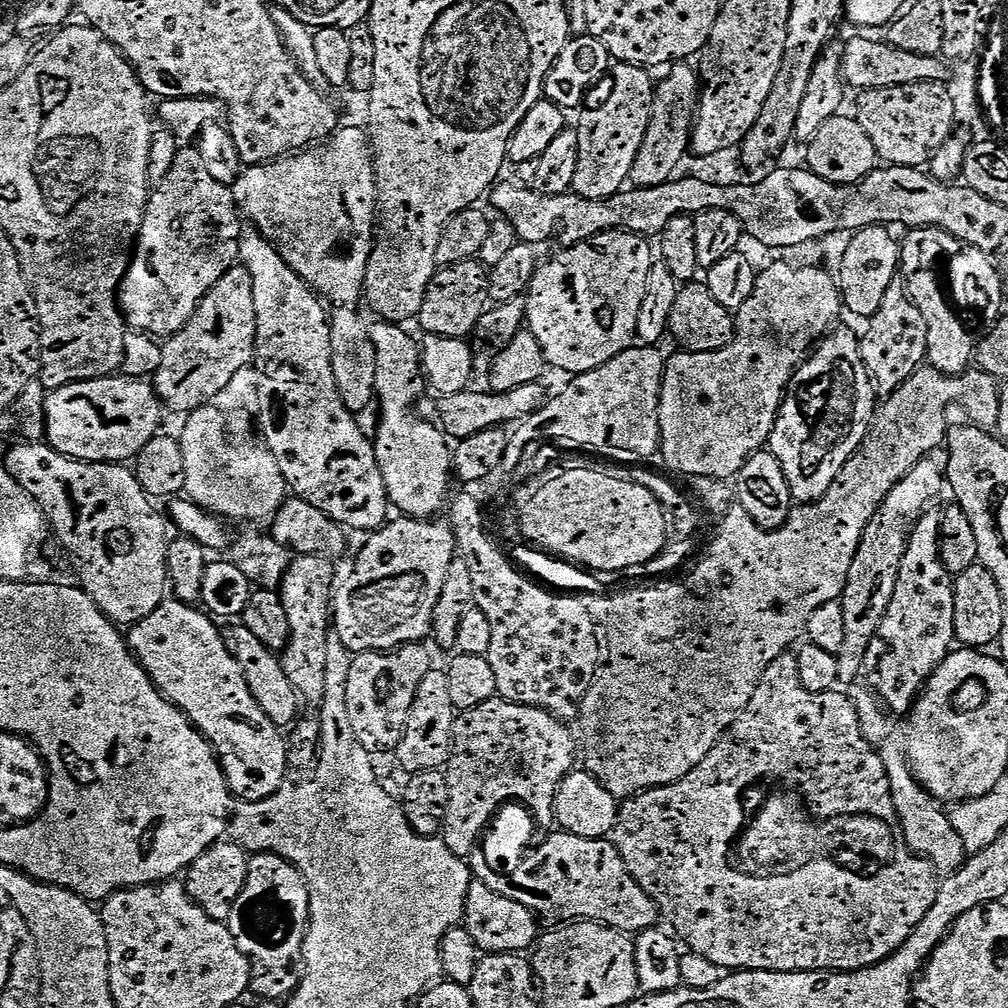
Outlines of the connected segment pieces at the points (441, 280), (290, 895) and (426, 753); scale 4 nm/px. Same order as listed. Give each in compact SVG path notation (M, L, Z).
M467 260L452 268L440 268L432 277L432 283L426 289L426 298L422 302L418 324L425 328L423 331L429 336L462 340L475 333L489 304L485 267L476 260Z
M273 852L255 853L248 862L248 877L244 883L242 894L234 902L232 914L226 923L234 942L238 942L238 950L242 950L242 954L248 957L248 963L252 966L251 991L253 993L256 991L264 1000L282 999L281 1001L283 1001L285 998L291 997L304 977L304 939L308 933L308 884L304 881L304 875L290 861L283 860L280 856L275 856Z
M429 670L426 678L418 686L418 694L414 698L414 706L410 710L404 738L398 749L400 764L408 774L443 769L452 759L454 733L458 728L458 710L450 700L447 671L436 671Z

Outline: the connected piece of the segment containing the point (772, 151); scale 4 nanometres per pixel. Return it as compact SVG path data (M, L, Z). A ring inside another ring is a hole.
M787 32L786 50L783 52L782 66L778 70L778 78L774 78L774 86L770 90L770 98L766 98L766 106L762 106L762 114L758 114L758 122L744 135L743 144L739 145L740 164L749 172L753 181L765 180L771 172L776 171L788 143L793 142L796 135L796 123L799 121L799 110L806 98L807 84L810 82L812 68L821 56L816 44L796 44L796 32Z

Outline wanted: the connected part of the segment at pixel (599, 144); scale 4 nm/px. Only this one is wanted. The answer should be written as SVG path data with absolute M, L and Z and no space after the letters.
M617 63L610 72L612 89L597 108L581 111L578 134L578 170L574 170L572 192L583 200L607 200L629 183L634 158L646 138L646 126L652 113L653 73L633 64Z

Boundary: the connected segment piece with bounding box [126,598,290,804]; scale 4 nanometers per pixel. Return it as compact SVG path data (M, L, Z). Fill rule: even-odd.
M165 598L158 610L154 610L154 614L142 618L127 629L126 643L156 689L175 708L180 709L190 723L208 739L216 759L220 761L224 777L228 780L229 793L235 799L237 796L240 802L256 804L285 787L284 775L290 769L290 744L285 733L274 722L270 722L270 718L266 718L262 706L254 702L254 694L250 694L250 686L242 674L242 666L236 661L229 641L216 629L215 623L217 621L207 611L191 604L183 604L175 598Z

